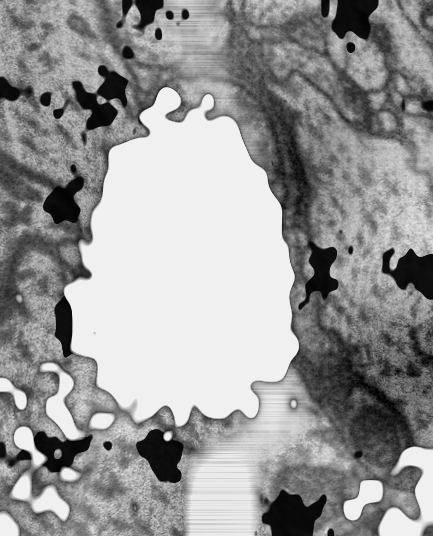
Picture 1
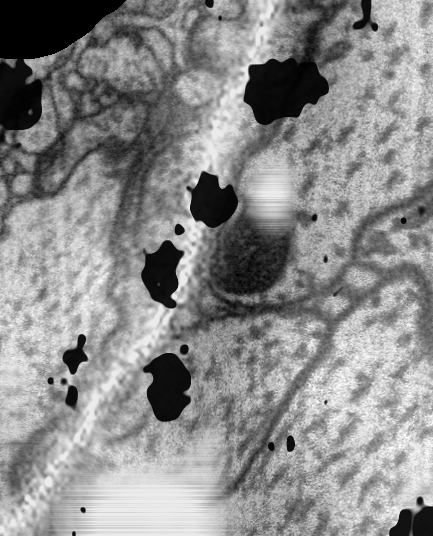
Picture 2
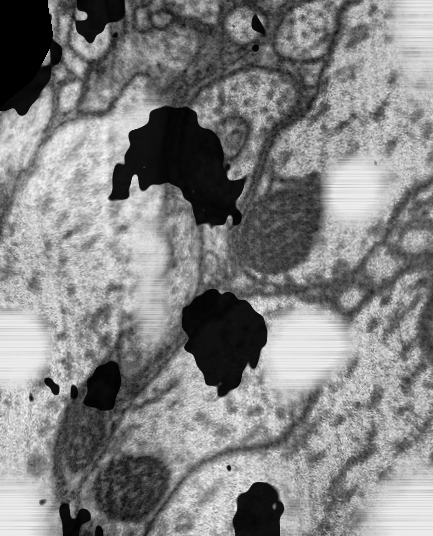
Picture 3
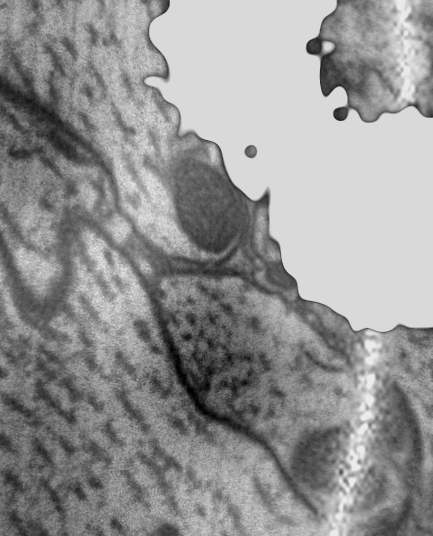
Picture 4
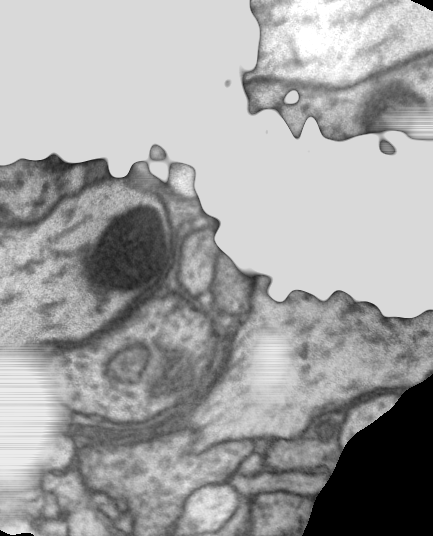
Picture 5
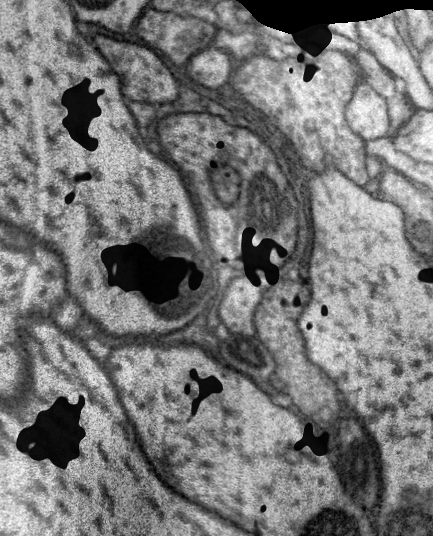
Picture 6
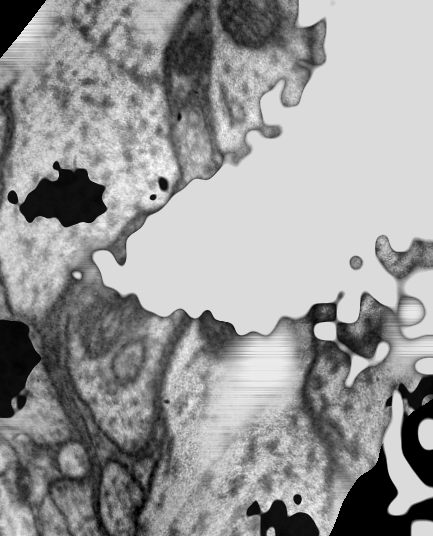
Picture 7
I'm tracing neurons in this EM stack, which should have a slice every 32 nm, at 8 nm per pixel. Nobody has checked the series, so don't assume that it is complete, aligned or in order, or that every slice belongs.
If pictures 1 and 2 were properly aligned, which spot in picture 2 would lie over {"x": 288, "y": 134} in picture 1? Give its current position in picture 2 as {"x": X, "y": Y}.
{"x": 130, "y": 189}

